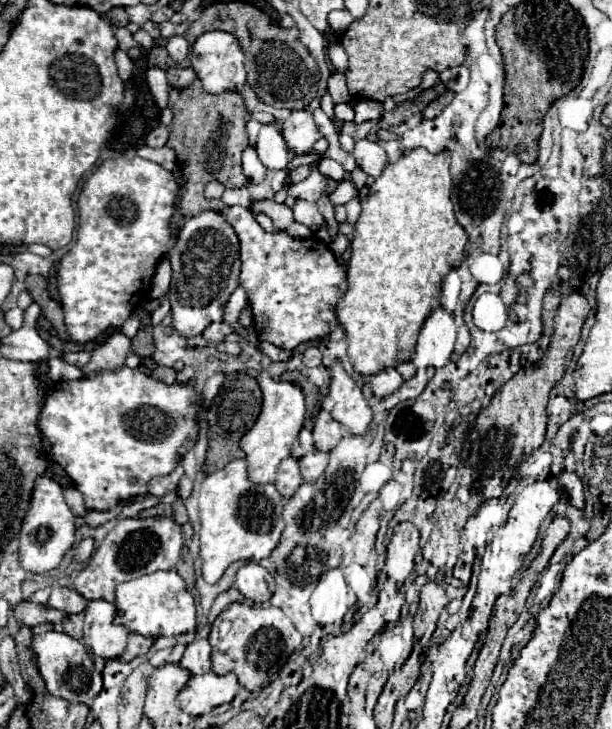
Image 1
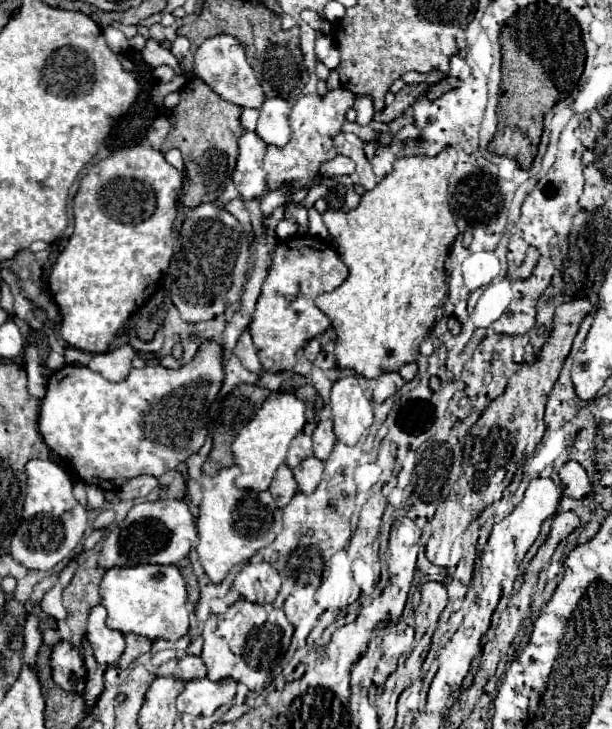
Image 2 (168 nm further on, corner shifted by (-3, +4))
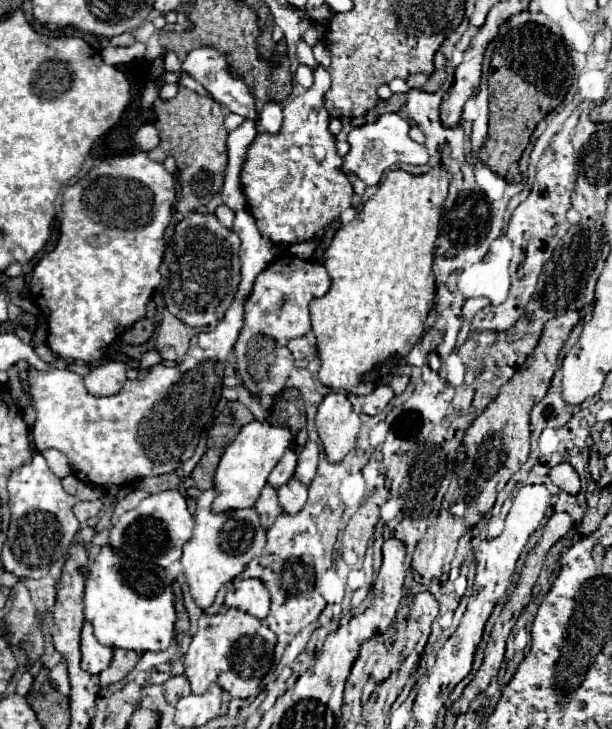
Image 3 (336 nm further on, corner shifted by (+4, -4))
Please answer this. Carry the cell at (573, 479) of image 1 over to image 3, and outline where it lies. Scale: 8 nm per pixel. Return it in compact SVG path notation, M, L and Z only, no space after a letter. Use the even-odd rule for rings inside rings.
M567 462L553 466L551 472L549 472L549 478L551 478L551 482L553 482L555 486L559 486L563 492L567 492L567 494L571 494L571 496L577 496L579 488L581 488L581 486L579 486L579 476L577 476L577 472L575 472L573 466L567 464Z

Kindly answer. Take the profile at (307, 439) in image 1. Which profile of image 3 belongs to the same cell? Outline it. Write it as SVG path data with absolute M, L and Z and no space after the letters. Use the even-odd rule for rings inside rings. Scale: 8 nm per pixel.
M289 448L285 454L283 454L283 458L277 462L277 466L273 468L273 472L269 474L269 484L271 486L275 486L275 488L279 488L279 486L283 486L291 476L293 476L293 472L295 472L295 468L297 468L297 452L293 450L293 448Z

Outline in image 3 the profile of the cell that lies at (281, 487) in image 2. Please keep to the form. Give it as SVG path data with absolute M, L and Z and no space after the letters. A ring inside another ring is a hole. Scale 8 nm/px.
M267 484L267 486L263 488L263 492L261 492L257 504L255 504L255 510L257 510L259 516L261 516L263 528L269 528L269 526L275 522L275 518L283 512L281 506L279 506L277 488L273 488L271 484Z

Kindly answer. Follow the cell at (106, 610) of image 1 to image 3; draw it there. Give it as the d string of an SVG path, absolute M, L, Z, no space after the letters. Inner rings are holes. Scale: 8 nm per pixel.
M91 622L83 624L83 632L81 632L81 666L85 672L89 674L101 674L113 658L113 648L103 646L91 630Z

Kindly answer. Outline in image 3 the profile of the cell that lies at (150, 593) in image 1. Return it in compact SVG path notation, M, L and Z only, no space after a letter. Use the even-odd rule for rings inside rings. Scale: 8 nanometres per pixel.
M103 546L91 566L85 582L85 620L95 628L95 638L111 648L143 652L161 652L175 640L175 606L173 590L161 566L133 568L129 560L117 556L109 546Z

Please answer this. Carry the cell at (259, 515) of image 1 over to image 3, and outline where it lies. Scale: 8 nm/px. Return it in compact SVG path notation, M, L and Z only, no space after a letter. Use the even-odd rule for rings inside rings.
M205 490L197 498L197 512L195 512L195 530L193 538L183 546L183 572L189 582L189 590L199 606L211 606L215 600L217 590L239 576L245 566L261 554L267 538L265 538L265 528L261 526L259 514L255 508L245 508L245 510L227 510L221 514L215 514L211 510L211 500L215 498L217 490Z

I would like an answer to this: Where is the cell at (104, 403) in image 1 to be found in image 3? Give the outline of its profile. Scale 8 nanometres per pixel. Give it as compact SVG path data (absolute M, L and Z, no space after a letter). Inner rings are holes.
M239 210L235 216L233 232L239 234L241 238L241 284L239 292L235 296L235 302L219 322L219 326L213 332L201 332L191 338L189 352L183 358L181 364L175 368L165 368L163 364L153 366L145 378L137 380L127 380L123 390L113 396L93 396L87 392L83 378L71 370L59 370L53 368L49 372L39 372L39 370L29 370L27 374L27 384L29 384L29 394L33 398L33 406L37 410L37 420L31 430L33 444L39 452L55 448L63 452L69 460L69 466L73 474L91 486L127 486L137 482L139 478L145 476L159 476L167 472L175 472L185 460L189 460L197 448L199 436L201 436L201 424L199 416L203 406L211 404L211 392L215 394L215 388L221 386L223 380L223 370L225 362L233 350L233 344L237 340L237 334L243 326L243 300L245 296L253 290L253 282L259 272L263 272L279 254L273 242L263 238L255 226L255 218L247 214L247 210Z

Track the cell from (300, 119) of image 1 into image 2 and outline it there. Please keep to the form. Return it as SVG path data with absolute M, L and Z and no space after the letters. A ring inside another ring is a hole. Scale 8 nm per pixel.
M336 88L336 90L328 90L326 96L320 96L316 92L302 96L292 106L290 142L282 148L268 145L266 156L264 156L264 172L266 172L268 190L278 190L278 188L300 190L300 188L312 188L318 184L324 184L336 190L336 182L330 176L320 174L320 164L338 156L336 146L334 146L334 136L340 132L342 122L346 120L346 110L352 108L352 104L354 104L354 94L346 88Z

